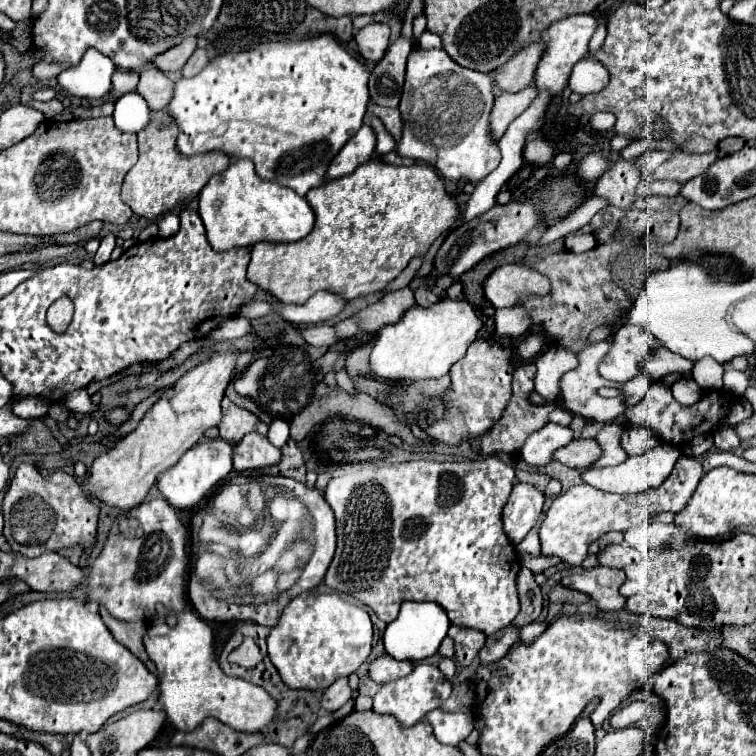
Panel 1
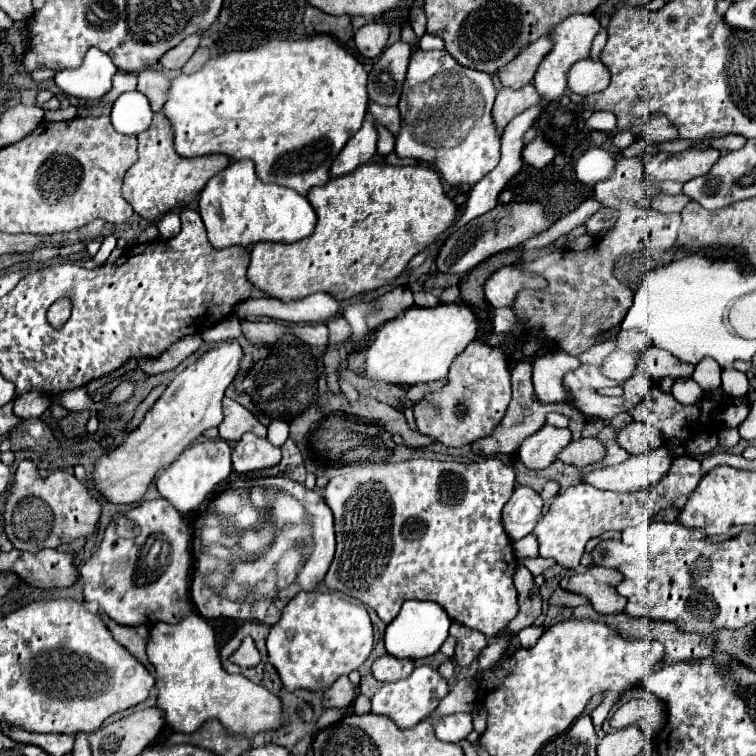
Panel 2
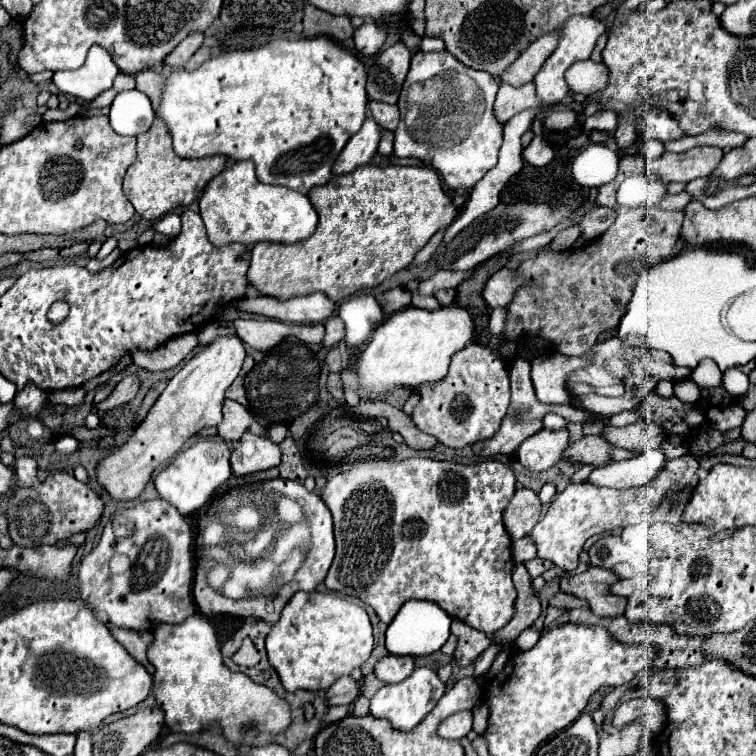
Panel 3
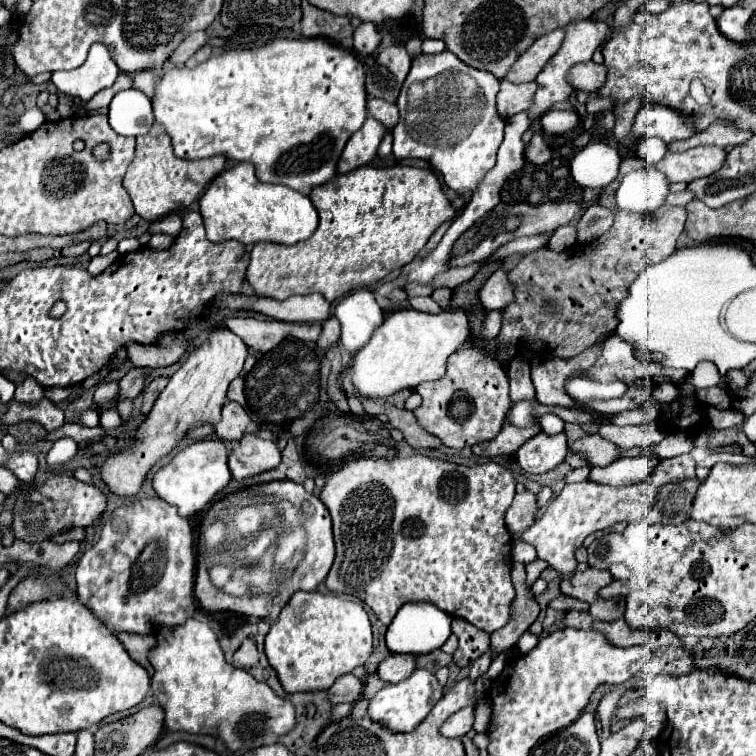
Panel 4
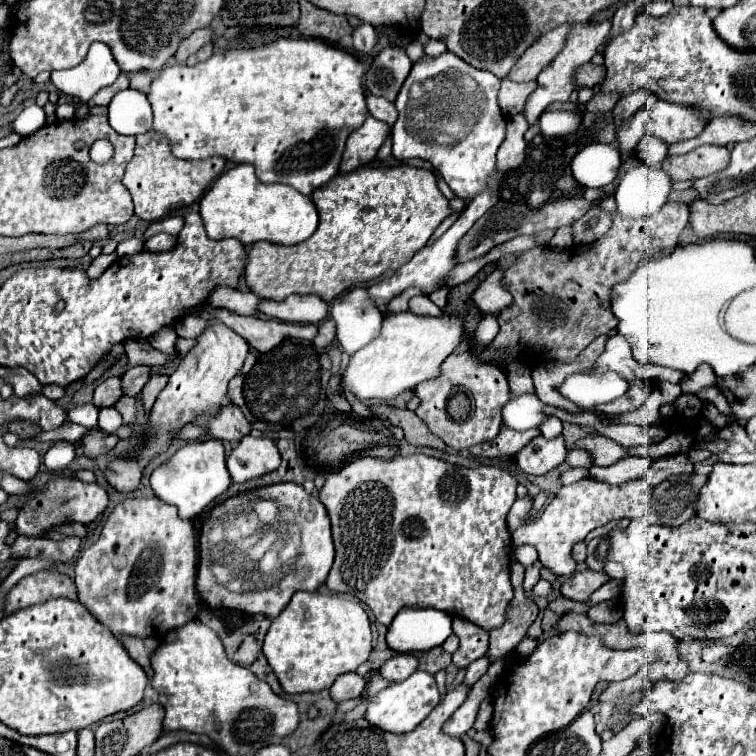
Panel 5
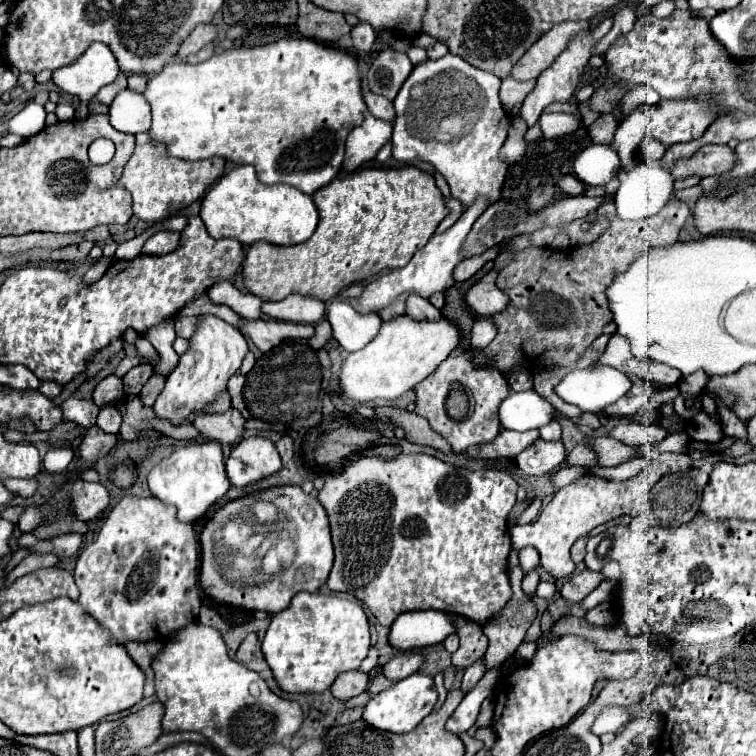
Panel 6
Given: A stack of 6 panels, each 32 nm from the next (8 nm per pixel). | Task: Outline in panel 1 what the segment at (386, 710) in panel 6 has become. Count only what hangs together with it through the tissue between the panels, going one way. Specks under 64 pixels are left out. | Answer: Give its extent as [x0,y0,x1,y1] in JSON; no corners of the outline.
[374,664,452,726]

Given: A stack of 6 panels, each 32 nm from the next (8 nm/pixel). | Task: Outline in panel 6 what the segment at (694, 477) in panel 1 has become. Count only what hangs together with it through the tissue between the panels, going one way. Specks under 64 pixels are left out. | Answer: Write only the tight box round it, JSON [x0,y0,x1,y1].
[510,454,692,578]

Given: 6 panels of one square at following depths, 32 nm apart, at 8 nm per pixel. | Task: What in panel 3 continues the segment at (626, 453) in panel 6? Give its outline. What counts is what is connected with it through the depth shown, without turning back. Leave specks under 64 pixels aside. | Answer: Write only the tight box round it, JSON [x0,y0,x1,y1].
[564,436,610,466]

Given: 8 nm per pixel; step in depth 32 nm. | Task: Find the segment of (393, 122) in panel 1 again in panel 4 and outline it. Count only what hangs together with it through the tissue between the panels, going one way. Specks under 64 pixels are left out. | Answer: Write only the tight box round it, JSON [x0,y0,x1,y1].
[368,98,398,130]

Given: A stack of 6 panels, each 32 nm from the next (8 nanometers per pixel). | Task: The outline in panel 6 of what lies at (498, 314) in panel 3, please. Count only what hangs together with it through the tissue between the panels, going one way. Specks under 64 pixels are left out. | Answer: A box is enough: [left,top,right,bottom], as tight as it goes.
[470,318,496,348]

